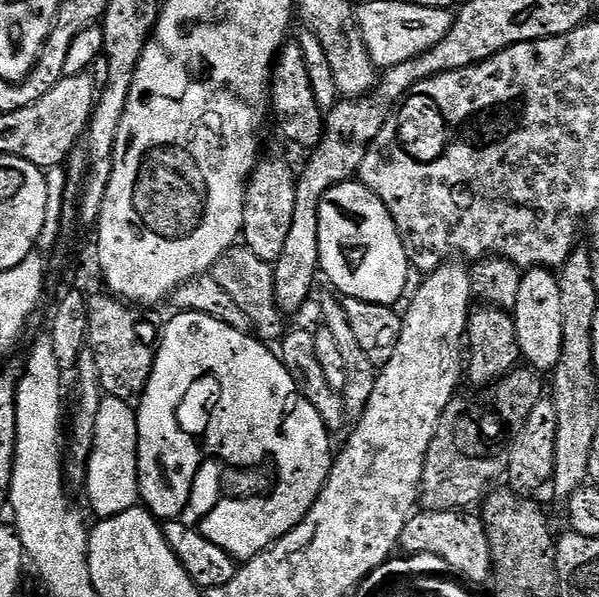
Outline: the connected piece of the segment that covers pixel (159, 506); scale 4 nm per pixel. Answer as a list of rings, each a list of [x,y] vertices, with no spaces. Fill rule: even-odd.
[[[176,312],[173,317],[168,325],[167,323],[163,325],[154,358],[154,366],[150,374],[150,382],[146,382],[146,390],[140,395],[136,408],[140,500],[143,507],[161,521],[175,520],[183,513],[185,517],[192,516],[188,518],[199,522],[204,514],[210,510],[210,504],[220,504],[220,508],[216,508],[216,512],[212,512],[212,520],[208,520],[208,524],[198,524],[200,533],[210,542],[214,542],[214,546],[222,546],[222,550],[226,550],[226,554],[230,554],[233,560],[237,562],[253,560],[259,552],[265,552],[271,544],[276,544],[290,530],[294,530],[294,526],[298,526],[298,522],[302,522],[302,518],[306,518],[310,506],[314,506],[314,502],[332,469],[334,447],[332,448],[331,442],[328,441],[330,433],[322,422],[318,410],[314,410],[314,406],[310,406],[307,398],[300,393],[294,378],[290,378],[290,374],[284,363],[281,362],[279,355],[273,349],[271,352],[268,349],[271,347],[265,341],[257,340],[255,335],[247,332],[234,330],[232,327],[226,326],[226,322],[218,322],[218,318],[210,318],[206,314]],[[204,452],[220,452],[220,456],[228,456],[228,460],[248,460],[250,470],[254,470],[254,474],[248,474],[246,470],[210,470],[210,472],[194,478],[192,472],[196,472],[196,464],[200,464],[200,456],[204,456]],[[188,480],[194,480],[190,506],[186,506],[184,501],[184,496],[188,496]]]

